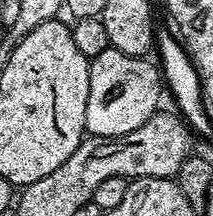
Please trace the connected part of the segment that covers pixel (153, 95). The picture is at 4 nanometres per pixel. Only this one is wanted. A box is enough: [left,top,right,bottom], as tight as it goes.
[85,48,163,138]

